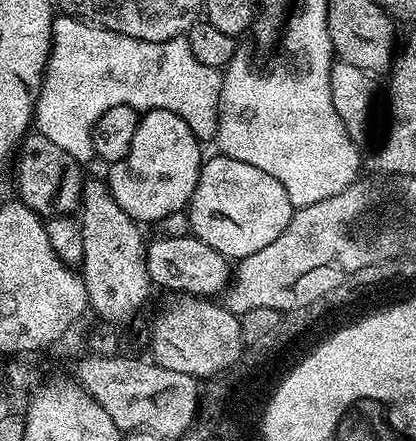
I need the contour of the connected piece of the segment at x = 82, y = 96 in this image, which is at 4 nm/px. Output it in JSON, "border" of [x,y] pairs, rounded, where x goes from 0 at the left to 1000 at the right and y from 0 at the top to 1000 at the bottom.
{"border":[[[135,36],[125,45],[125,113],[115,120],[115,152],[106,159],[96,215],[87,220],[82,286],[94,304],[111,308],[111,317],[139,327],[139,336],[151,336],[197,372],[224,365],[221,293],[236,263],[245,263],[245,254],[257,254],[262,245],[286,240],[310,240],[329,254],[418,254],[418,263],[438,263],[438,272],[457,281],[471,313],[510,317],[517,315],[524,290],[531,175],[531,161],[522,152],[486,145],[486,136],[466,136],[466,118],[457,118],[450,84],[411,86],[397,95],[353,95],[190,41]]]}

